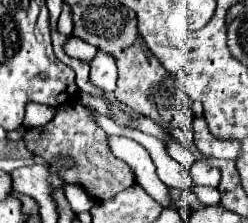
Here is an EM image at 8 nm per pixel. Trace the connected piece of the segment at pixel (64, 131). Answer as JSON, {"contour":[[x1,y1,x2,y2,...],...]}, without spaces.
{"contour":[[70,105,70,107,58,109,54,119,46,127,42,127,42,131,36,137,34,137,34,129,26,129,24,141,26,141,28,151,42,157,44,161,54,163,62,155,72,157,76,161,76,167,72,171,62,171,60,175,68,183,82,185,82,189,94,201,108,201,116,193,134,185,134,171,130,169,130,165,126,161,114,157,114,153,108,147,108,135,96,123,94,115,82,105]]}

